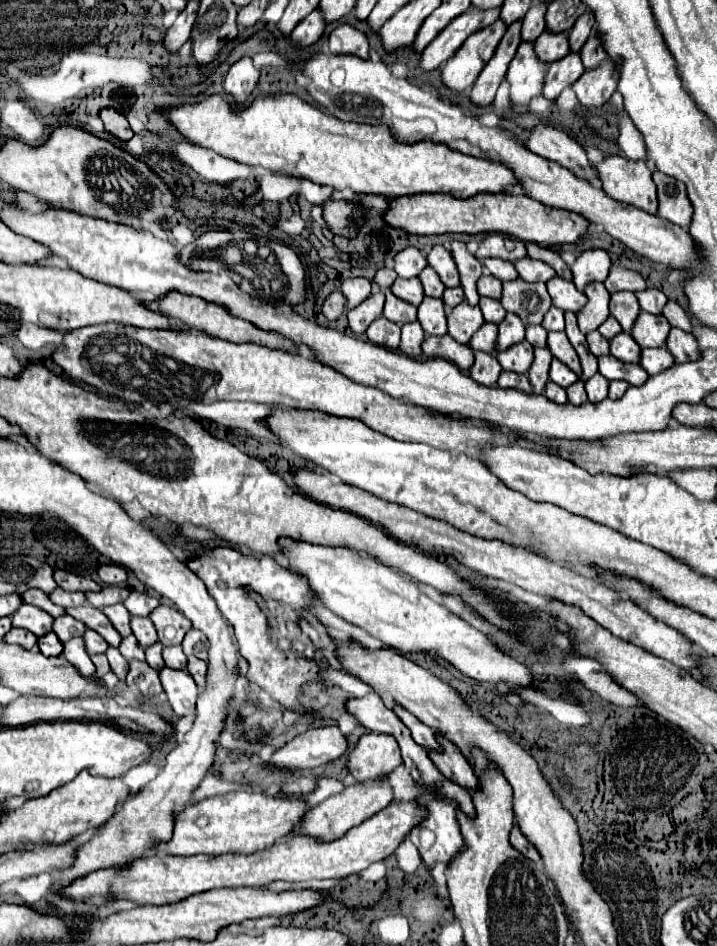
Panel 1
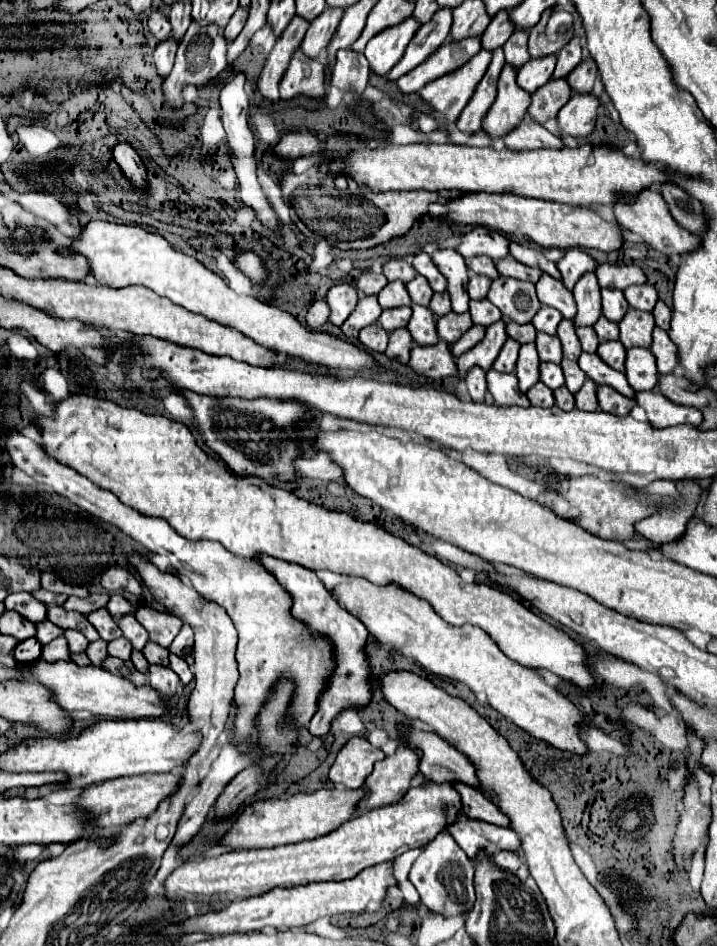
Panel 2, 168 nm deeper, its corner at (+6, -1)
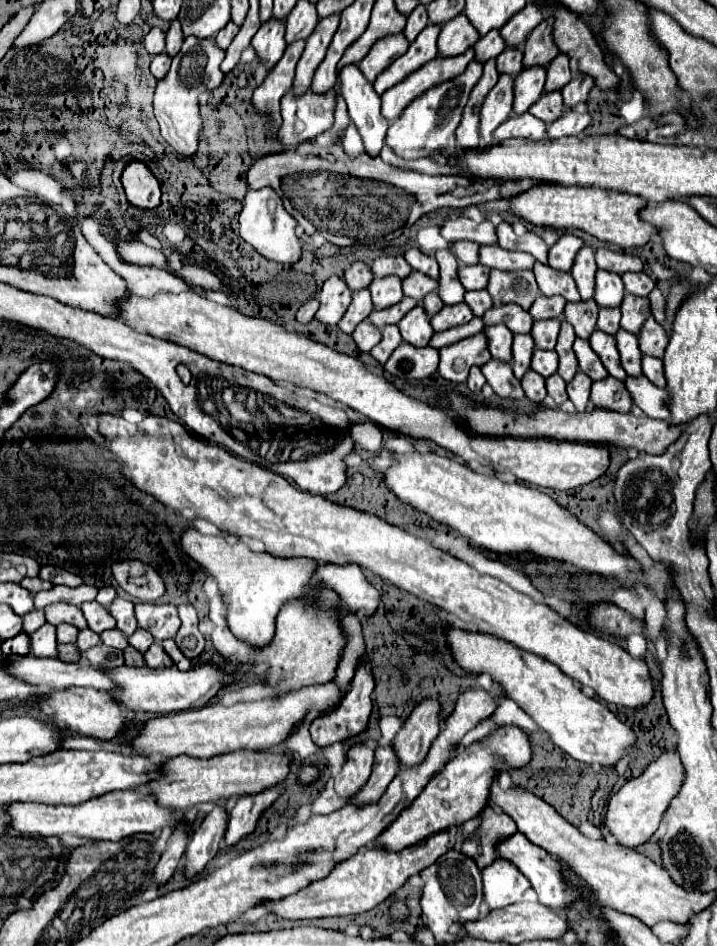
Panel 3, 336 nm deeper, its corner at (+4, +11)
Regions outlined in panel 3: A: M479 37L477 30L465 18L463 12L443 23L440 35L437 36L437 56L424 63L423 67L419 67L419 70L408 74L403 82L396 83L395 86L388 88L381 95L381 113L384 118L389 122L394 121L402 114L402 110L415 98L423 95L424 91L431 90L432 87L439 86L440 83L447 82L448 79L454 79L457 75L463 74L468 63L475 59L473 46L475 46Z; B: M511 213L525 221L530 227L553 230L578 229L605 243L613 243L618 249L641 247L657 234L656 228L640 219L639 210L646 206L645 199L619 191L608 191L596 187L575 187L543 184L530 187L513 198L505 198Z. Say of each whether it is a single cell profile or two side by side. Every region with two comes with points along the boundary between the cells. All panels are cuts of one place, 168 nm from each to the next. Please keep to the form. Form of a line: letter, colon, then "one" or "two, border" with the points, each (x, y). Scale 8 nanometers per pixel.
A: two, border (472, 47), (470, 46), (462, 53), (449, 57), (437, 54)
B: one

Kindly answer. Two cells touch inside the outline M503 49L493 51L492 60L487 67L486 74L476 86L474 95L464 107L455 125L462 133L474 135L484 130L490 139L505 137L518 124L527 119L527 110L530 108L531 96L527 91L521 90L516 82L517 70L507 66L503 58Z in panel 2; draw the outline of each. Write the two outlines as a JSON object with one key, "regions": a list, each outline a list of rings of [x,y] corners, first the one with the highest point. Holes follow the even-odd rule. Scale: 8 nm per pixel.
{"regions":[[[[503,49],[493,51],[492,60],[487,67],[486,74],[476,86],[474,95],[464,107],[455,125],[462,133],[474,135],[482,130],[482,120],[490,107],[494,104],[497,95],[497,81],[502,68],[507,66],[503,58]]],[[[504,66],[498,76],[497,95],[494,104],[482,120],[482,130],[490,139],[505,137],[518,124],[527,119],[531,96],[521,90],[516,82],[517,70]]]]}

